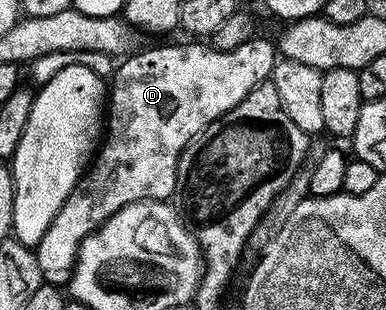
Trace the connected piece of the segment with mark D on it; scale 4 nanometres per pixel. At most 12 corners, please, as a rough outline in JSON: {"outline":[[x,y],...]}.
{"outline":[[251,39],[121,59],[90,167],[34,251],[67,285],[88,235],[167,201],[183,150],[252,92]]}

